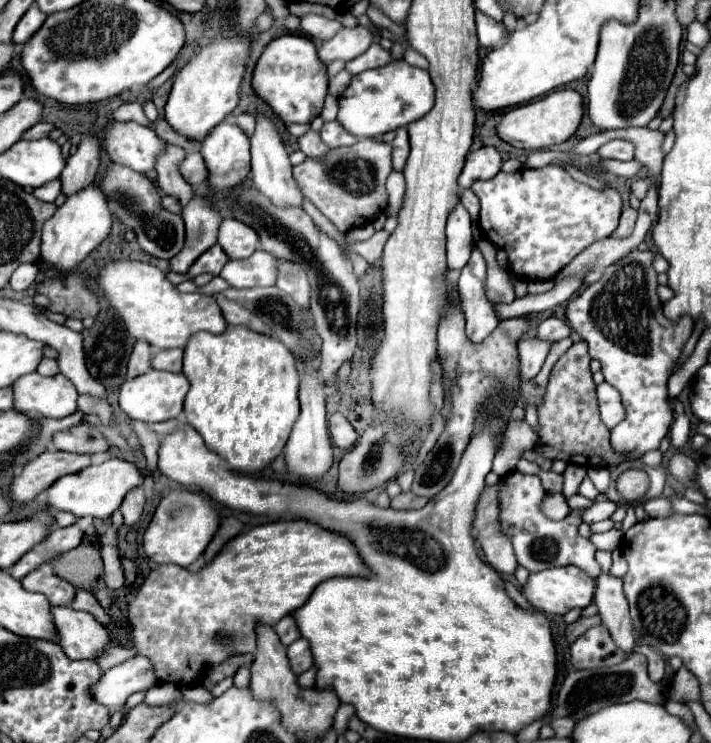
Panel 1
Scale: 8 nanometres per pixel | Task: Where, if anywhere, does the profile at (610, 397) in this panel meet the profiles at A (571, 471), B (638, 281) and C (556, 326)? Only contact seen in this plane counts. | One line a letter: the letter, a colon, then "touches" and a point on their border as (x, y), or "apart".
A: apart
B: touches (621, 400)
C: apart

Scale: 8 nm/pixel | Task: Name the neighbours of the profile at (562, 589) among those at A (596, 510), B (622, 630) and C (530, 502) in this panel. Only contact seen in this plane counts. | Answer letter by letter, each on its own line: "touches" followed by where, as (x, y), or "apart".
A: apart
B: touches (594, 590)
C: touches (566, 565)

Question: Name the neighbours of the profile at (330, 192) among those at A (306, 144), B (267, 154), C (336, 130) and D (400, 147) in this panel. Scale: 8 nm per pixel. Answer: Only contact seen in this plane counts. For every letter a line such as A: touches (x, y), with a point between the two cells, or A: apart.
A: touches (319, 157)
B: touches (297, 183)
C: touches (345, 145)
D: touches (390, 156)

